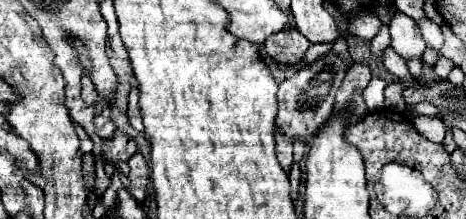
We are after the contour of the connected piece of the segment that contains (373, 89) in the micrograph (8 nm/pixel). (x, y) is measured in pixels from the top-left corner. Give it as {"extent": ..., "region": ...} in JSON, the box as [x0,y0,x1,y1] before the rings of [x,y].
{"extent":[363,77,386,113],"region":[[[373,77],[363,91],[363,98],[370,113],[375,110],[385,109],[384,89],[386,85],[386,82],[383,80]]]}

